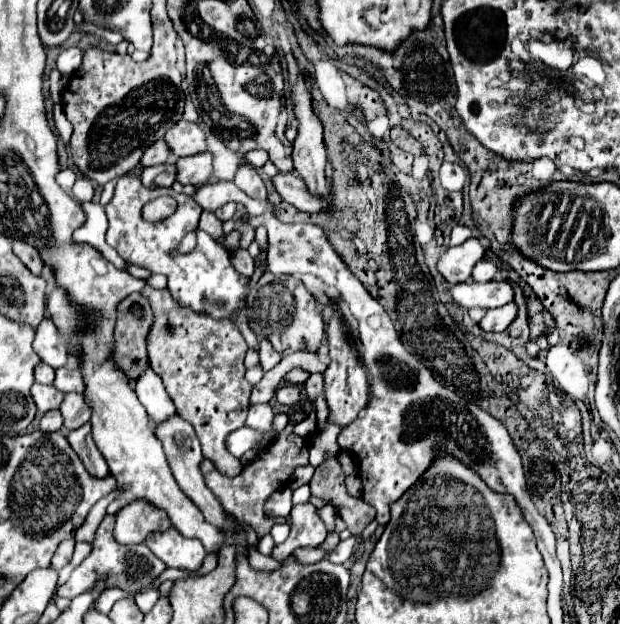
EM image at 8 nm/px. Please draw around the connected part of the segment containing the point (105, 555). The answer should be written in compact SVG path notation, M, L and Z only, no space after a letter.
M106 515L104 521L100 523L100 527L96 529L96 537L92 541L90 555L74 569L70 579L56 591L58 597L74 599L76 595L80 595L80 591L88 591L88 587L92 587L92 583L96 583L96 579L100 579L102 575L108 575L108 587L120 587L126 591L148 589L152 585L152 581L166 569L166 565L160 559L156 559L156 555L144 543L136 545L136 547L124 547L124 545L116 543L112 531L114 531L114 517Z

